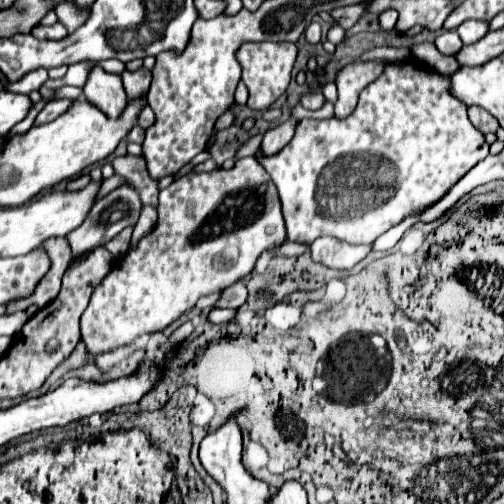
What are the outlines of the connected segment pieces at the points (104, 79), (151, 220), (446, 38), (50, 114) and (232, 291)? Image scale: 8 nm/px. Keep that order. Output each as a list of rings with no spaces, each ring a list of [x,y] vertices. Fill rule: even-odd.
[[[93,68],[87,84],[83,86],[83,94],[91,104],[105,112],[107,118],[119,118],[129,104],[121,76],[107,74],[101,68]]]
[[[143,204],[143,208],[141,208],[141,216],[139,216],[139,222],[137,222],[137,226],[135,226],[135,230],[133,230],[133,240],[131,240],[131,246],[135,246],[137,244],[137,240],[155,224],[155,220],[157,220],[157,210],[151,206],[151,204]]]
[[[447,30],[447,32],[441,32],[441,36],[435,40],[435,46],[443,54],[453,54],[453,52],[457,52],[457,48],[463,46],[463,42],[455,30]]]
[[[59,98],[59,100],[47,102],[47,106],[37,114],[35,124],[45,124],[45,122],[59,118],[61,114],[65,114],[71,108],[71,104],[73,104],[73,100],[69,100],[69,98]]]
[[[235,282],[233,286],[225,288],[215,302],[215,308],[239,308],[247,300],[247,286],[243,282]]]

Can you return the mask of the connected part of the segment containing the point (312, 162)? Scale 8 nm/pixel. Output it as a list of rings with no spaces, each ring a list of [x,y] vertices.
[[[407,64],[387,66],[381,78],[361,92],[359,104],[349,118],[301,120],[293,140],[281,152],[269,158],[257,154],[257,158],[277,186],[287,238],[309,246],[321,236],[333,236],[349,244],[373,242],[391,226],[437,204],[487,154],[489,146],[469,122],[467,108],[449,96],[447,78],[423,66]]]

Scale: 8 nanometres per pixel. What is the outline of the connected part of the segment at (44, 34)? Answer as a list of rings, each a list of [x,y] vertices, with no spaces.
[[[59,22],[53,26],[37,26],[37,30],[33,30],[31,34],[41,40],[61,40],[65,36],[65,26],[61,26]]]

